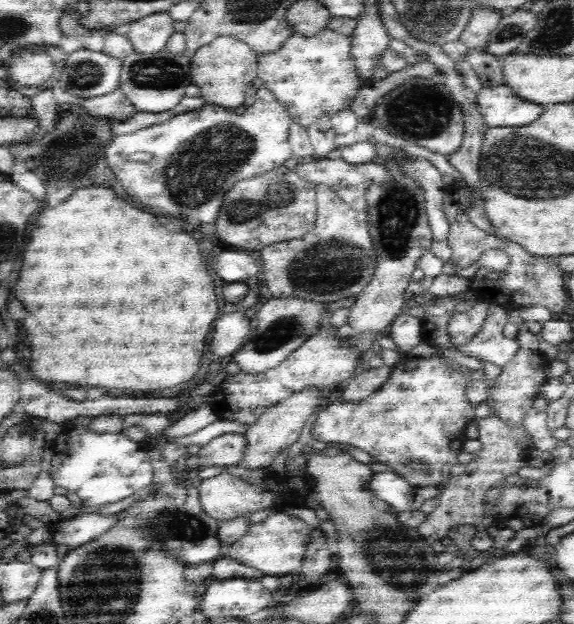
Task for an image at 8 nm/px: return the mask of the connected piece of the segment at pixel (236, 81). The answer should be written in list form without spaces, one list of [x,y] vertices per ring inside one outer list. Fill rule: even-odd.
[[[218,37],[200,48],[191,59],[192,83],[200,87],[202,95],[199,96],[208,103],[226,109],[247,104],[246,89],[257,77],[257,57],[258,54],[243,41],[235,37]]]

